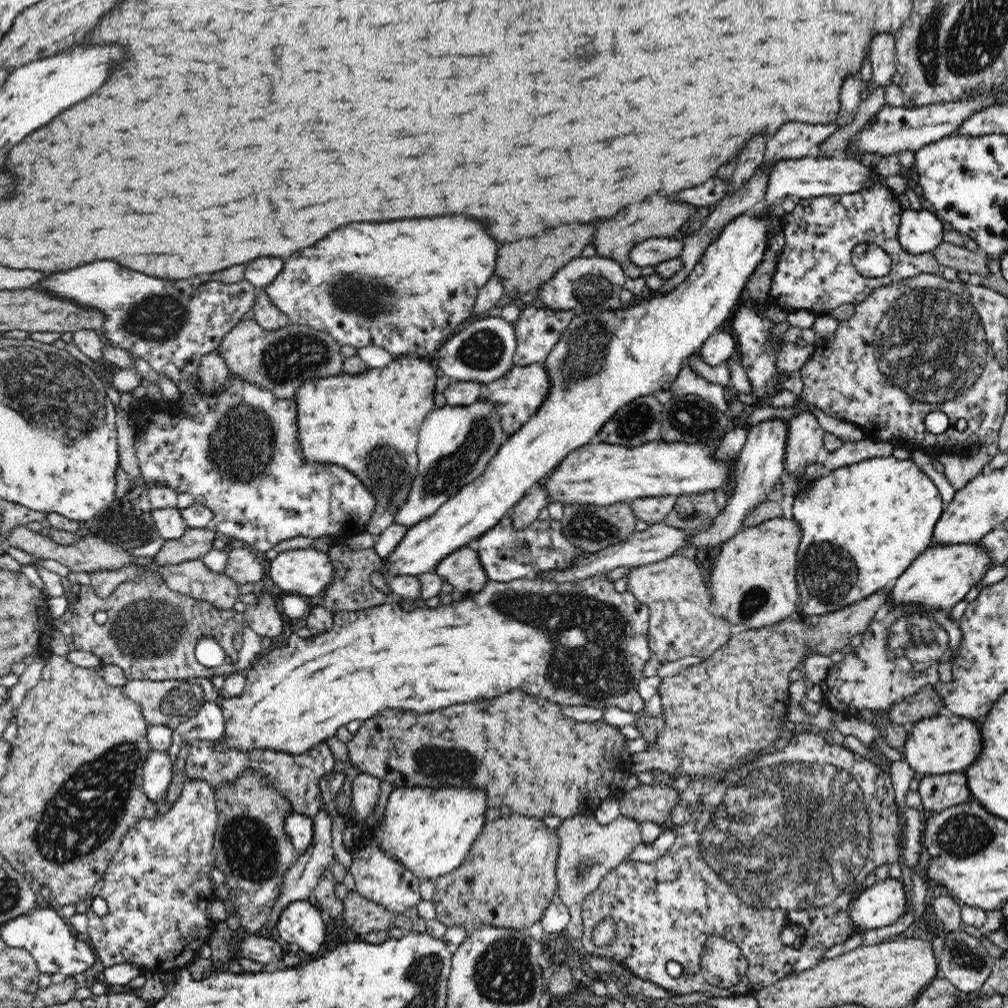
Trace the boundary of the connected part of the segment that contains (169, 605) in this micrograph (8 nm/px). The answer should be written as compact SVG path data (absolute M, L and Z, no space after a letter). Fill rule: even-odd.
M158 571L141 573L136 579L118 584L107 597L96 594L91 583L80 585L80 590L73 602L73 612L69 620L72 633L69 639L71 647L82 652L90 652L98 658L100 664L112 664L122 669L126 681L130 680L187 680L203 677L210 679L225 676L238 671L236 660L238 650L234 648L236 634L242 635L247 624L243 613L232 609L219 609L214 604L200 600L168 587L162 573ZM96 612L106 612L106 622L98 624L94 619ZM203 636L212 636L226 651L226 659L222 666L208 668L202 666L196 659L194 649L197 640Z

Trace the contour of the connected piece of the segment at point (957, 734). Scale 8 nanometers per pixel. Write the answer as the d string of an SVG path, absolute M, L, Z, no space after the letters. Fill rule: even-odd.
M943 712L930 718L922 718L908 725L908 738L900 750L902 759L913 772L921 775L941 775L965 770L976 760L978 748L982 744L976 726L978 725L972 724L970 719Z

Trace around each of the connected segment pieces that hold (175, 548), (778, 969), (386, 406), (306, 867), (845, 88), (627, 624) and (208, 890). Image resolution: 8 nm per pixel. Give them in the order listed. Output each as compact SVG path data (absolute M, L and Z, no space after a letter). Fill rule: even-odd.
M211 526L206 528L187 528L178 538L164 539L158 552L151 557L151 564L174 566L204 558L212 548L218 532Z
M782 725L782 737L780 742L787 743L788 746L780 752L777 746L770 746L768 749L760 750L746 757L742 762L742 767L732 768L725 772L721 777L714 780L704 793L700 801L699 809L692 813L690 822L685 825L674 828L675 841L670 850L658 858L656 862L648 864L636 859L630 859L618 864L612 872L609 872L604 880L598 885L598 888L591 892L582 901L582 946L590 956L602 957L621 964L628 972L634 976L653 982L666 990L672 990L678 995L692 994L692 992L710 992L712 996L732 997L735 995L753 995L770 984L774 984L782 977L789 975L794 971L803 971L812 968L824 961L828 948L834 944L844 942L855 931L849 916L847 908L855 894L864 889L864 879L869 872L874 872L883 862L897 862L898 834L900 826L898 816L896 816L896 805L892 802L892 790L890 790L890 778L884 773L880 766L873 765L869 761L850 752L846 747L834 744L829 746L824 742L823 733L809 728L802 728L797 736L792 736ZM612 916L616 919L618 925L618 934L612 940L612 944L604 948L596 948L590 940L595 924L598 924L602 918ZM784 928L795 928L797 935L796 945L789 946L781 939ZM710 936L719 936L725 938L728 942L734 942L738 945L740 953L746 958L746 972L738 981L738 984L730 988L718 988L712 986L707 979L701 975L701 955L703 954L704 944ZM668 962L677 962L682 966L682 972L678 977L672 977L666 969Z
M396 357L384 368L372 368L364 374L338 374L306 380L296 390L294 402L298 410L298 432L296 440L304 462L336 463L358 476L365 487L376 495L376 510L368 520L367 531L377 536L393 524L393 514L406 500L407 490L412 481L418 462L416 447L420 425L426 415L432 412L432 394L436 373L431 362L420 357Z
M322 806L321 812L313 819L313 837L308 848L304 852L301 852L296 859L296 862L288 869L285 874L284 884L280 890L280 894L272 908L272 914L269 916L269 922L271 926L275 925L277 921L278 913L292 901L307 900L313 890L316 888L317 882L319 881L322 871L330 864L332 864L332 855L334 850L332 846L332 823L333 820L330 818L325 808Z
M848 74L840 86L840 110L835 118L837 128L846 128L856 120L858 108L863 100L860 92L863 88L862 77L858 74Z
M598 574L586 580L560 582L560 584L534 578L516 579L510 582L496 582L488 579L486 584L474 594L472 600L456 601L449 605L442 604L436 608L427 606L409 611L404 608L404 605L390 600L390 602L357 611L334 611L333 623L326 632L310 635L307 638L300 637L294 632L289 634L288 643L285 646L278 646L266 654L260 654L251 667L243 672L246 686L241 696L226 698L226 700L219 699L218 704L226 722L222 737L214 741L214 751L226 753L234 750L250 753L254 750L268 750L301 756L318 744L326 743L329 738L335 736L338 728L355 720L364 722L387 711L427 714L437 709L450 707L455 703L473 703L498 697L506 692L512 692L514 688L520 688L527 694L554 701L560 706L594 706L603 711L610 706L617 706L629 712L641 711L644 701L638 697L637 682L643 678L644 663L651 658L647 645L649 608L628 590L622 593L614 591L612 583L608 583L603 575Z
M196 780L192 782L186 782L182 791L182 795L177 802L172 806L172 810L161 817L156 816L152 819L142 818L135 826L132 826L128 832L121 838L119 847L114 853L113 859L106 865L102 876L96 881L94 888L87 894L85 903L89 908L91 901L96 896L101 896L106 899L108 904L108 910L106 915L99 916L92 910L87 910L85 915L87 917L87 934L89 936L88 943L96 953L96 958L100 960L100 964L104 968L116 967L122 964L132 965L139 968L141 972L152 974L169 974L175 973L178 970L188 968L190 964L198 958L202 946L208 945L210 936L214 932L214 926L217 924L216 920L212 919L208 915L208 908L212 902L216 899L214 888L216 883L212 879L212 870L216 868L216 855L214 855L214 838L216 838L216 828L218 827L219 815L216 808L216 797L214 789L204 782L203 780Z

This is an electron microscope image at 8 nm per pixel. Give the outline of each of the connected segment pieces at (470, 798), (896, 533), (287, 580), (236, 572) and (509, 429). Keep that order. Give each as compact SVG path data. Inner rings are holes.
M393 788L384 816L368 833L380 852L399 862L417 879L435 881L466 860L474 839L486 824L488 809L481 790L462 788Z
M893 455L886 458L872 457L838 467L810 481L810 484L799 487L792 501L789 517L798 523L801 534L797 546L795 577L800 606L810 618L842 610L891 586L914 558L933 545L931 538L934 524L945 507L940 491L926 473L913 460L899 460Z
M315 548L280 553L270 566L268 579L287 594L313 597L325 592L334 580L334 565L327 552Z
M241 543L233 545L224 573L230 575L236 583L240 583L240 586L248 582L263 585L264 566L258 556Z
M541 363L529 364L524 367L514 364L508 374L502 378L494 380L487 384L489 388L489 396L502 417L502 430L506 435L510 436L514 431L517 431L542 404L547 393L547 376Z

